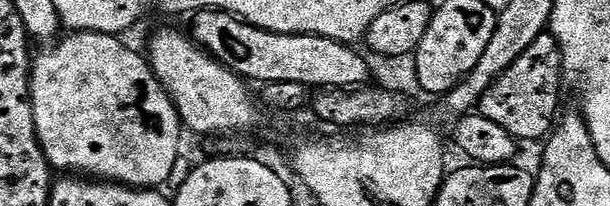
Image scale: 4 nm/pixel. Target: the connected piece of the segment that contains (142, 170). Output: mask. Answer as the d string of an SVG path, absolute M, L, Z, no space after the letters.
M78 30L66 33L50 48L42 49L45 51L38 58L36 55L32 59L29 95L33 101L37 139L54 171L76 172L93 180L134 188L161 188L177 166L183 123L167 92L153 75L153 67L121 41L115 34Z

